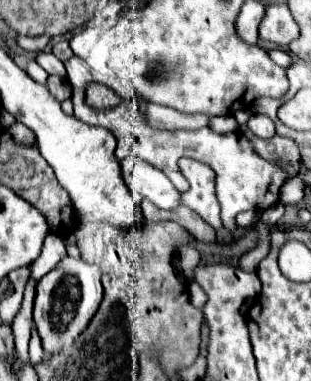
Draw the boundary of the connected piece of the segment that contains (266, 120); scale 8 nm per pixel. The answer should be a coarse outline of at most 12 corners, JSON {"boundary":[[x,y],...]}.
{"boundary":[[254,113],[248,127],[260,139],[276,135],[268,115]]}

